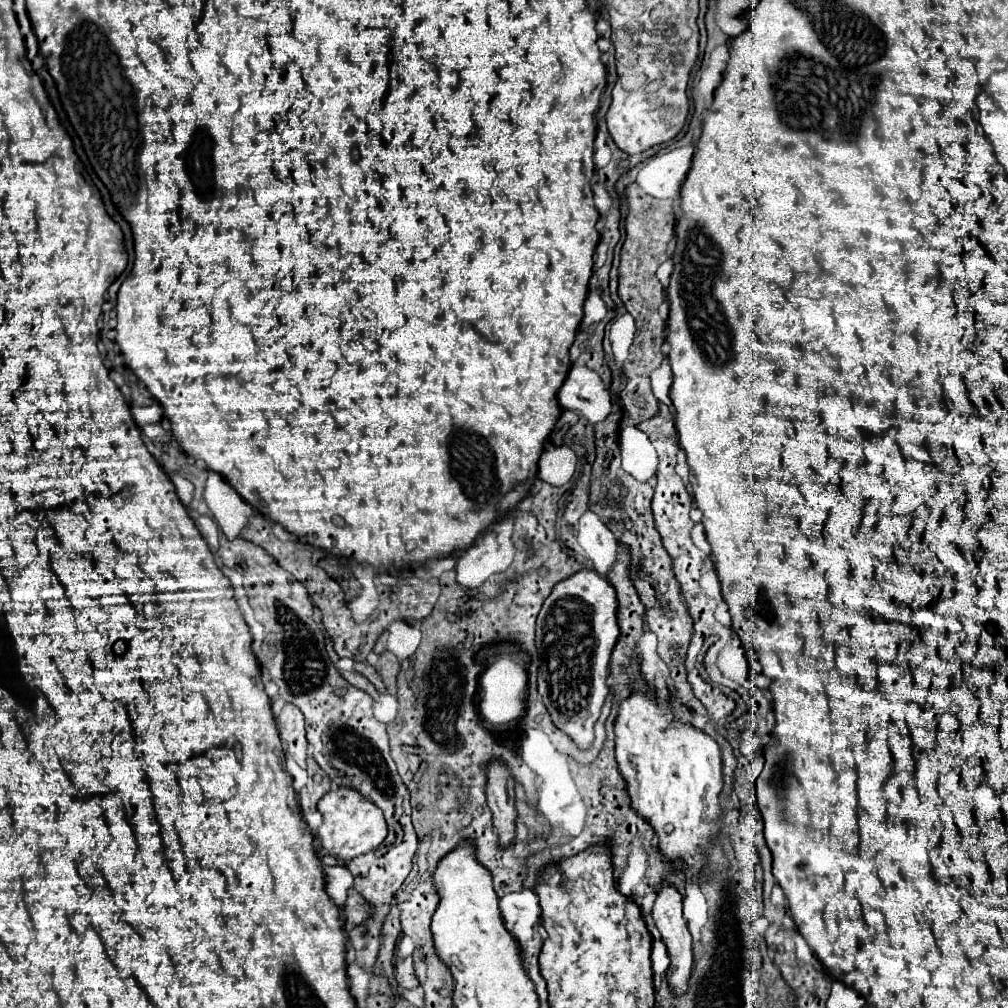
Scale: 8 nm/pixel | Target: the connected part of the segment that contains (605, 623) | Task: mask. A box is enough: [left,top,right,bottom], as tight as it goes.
[537,567,619,749]

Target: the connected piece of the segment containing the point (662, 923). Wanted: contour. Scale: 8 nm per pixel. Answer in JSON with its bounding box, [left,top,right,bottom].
[653,881,693,993]

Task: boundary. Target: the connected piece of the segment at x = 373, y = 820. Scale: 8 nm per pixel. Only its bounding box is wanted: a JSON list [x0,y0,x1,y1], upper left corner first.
[317,787,387,863]

